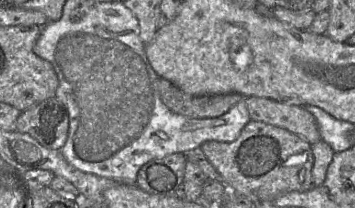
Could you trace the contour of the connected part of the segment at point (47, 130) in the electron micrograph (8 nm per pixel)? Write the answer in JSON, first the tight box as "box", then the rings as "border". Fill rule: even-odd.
{"box":[16,97,69,150],"border":[[[56,97],[42,101],[21,112],[16,131],[27,133],[50,150],[61,150],[69,132],[69,114]]]}

